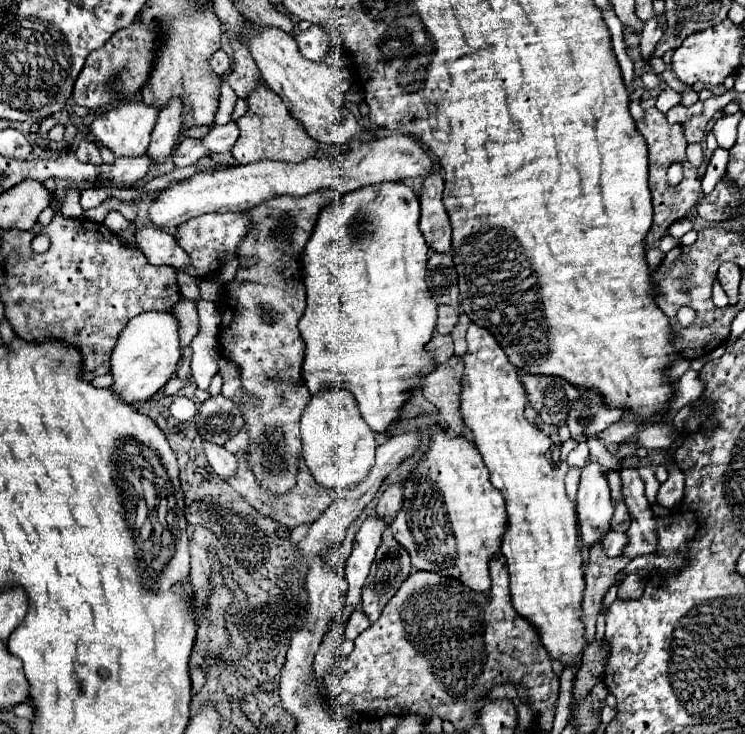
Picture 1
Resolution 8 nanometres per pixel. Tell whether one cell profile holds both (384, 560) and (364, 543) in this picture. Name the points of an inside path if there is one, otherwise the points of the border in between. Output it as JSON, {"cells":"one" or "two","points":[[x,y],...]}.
{"cells":"two","points":[[361,607],[361,595],[363,585],[367,580],[376,552],[378,552],[378,548],[380,548],[380,544],[382,544],[384,534],[388,533]]}

